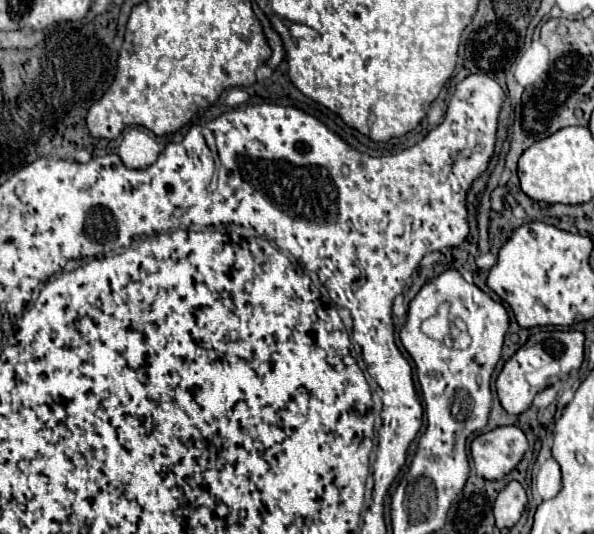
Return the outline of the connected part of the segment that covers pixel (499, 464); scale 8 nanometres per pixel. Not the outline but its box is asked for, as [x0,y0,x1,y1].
[473,427,527,479]

